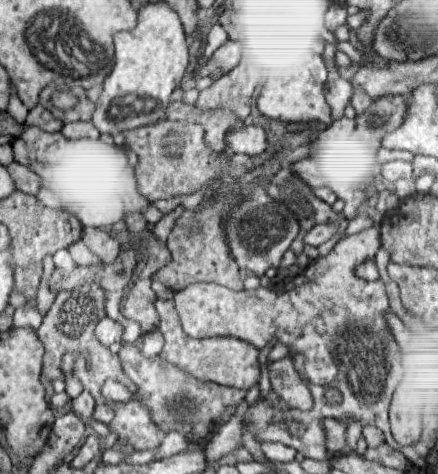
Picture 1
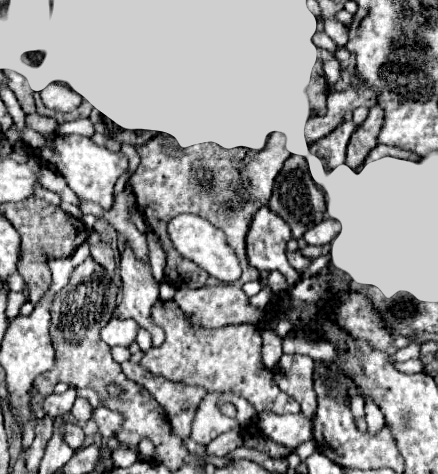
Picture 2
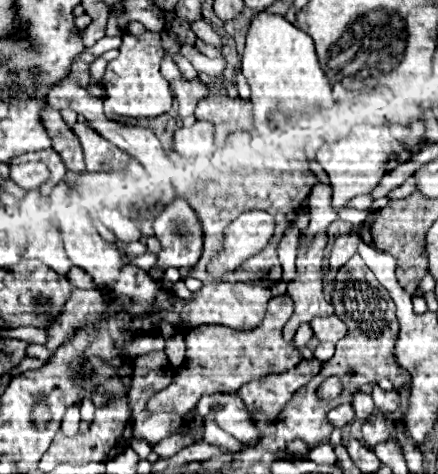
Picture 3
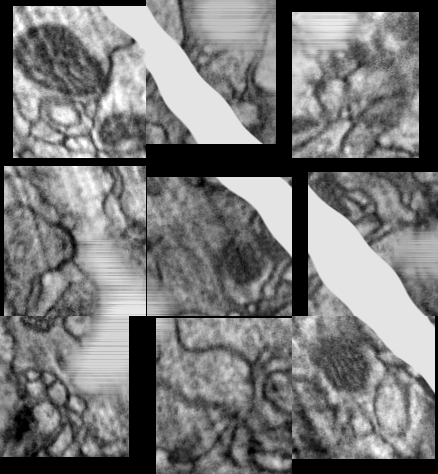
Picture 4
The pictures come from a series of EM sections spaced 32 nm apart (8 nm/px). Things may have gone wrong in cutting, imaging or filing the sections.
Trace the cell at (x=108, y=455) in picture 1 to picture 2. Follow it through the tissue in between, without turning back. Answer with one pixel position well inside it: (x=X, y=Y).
(x=125, y=457)

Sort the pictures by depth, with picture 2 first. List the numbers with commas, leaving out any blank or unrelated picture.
2, 3, 4, 1

